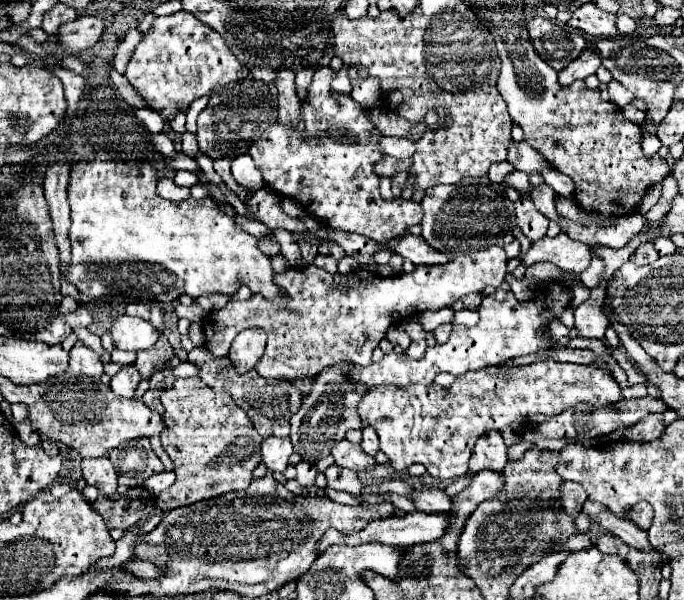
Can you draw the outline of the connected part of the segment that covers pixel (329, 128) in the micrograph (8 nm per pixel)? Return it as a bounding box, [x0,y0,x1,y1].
[249,66,421,244]

